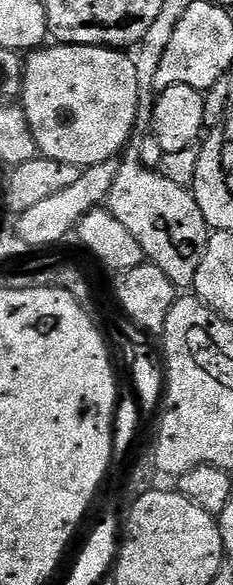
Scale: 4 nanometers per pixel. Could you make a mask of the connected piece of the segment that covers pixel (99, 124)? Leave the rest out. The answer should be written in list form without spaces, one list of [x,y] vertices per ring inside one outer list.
[[[52,45],[32,51],[24,59],[21,76],[19,105],[25,111],[40,157],[82,168],[114,161],[128,145],[135,124],[139,84],[134,59],[120,49],[107,46]]]

